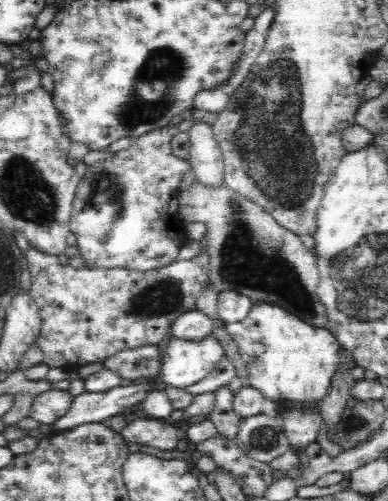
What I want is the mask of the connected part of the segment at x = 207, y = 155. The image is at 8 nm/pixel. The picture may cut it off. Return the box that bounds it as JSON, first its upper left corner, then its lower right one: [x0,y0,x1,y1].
[186,119,224,185]

